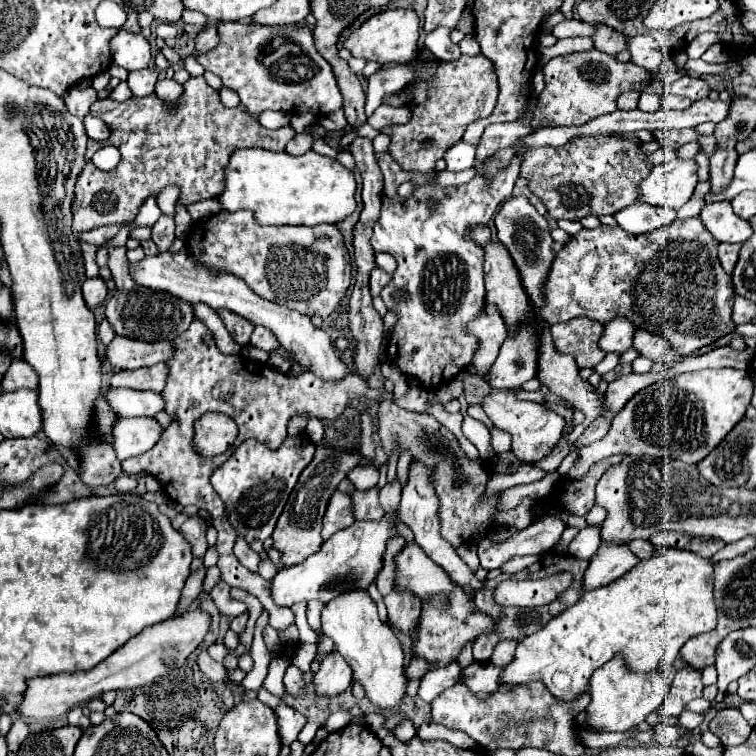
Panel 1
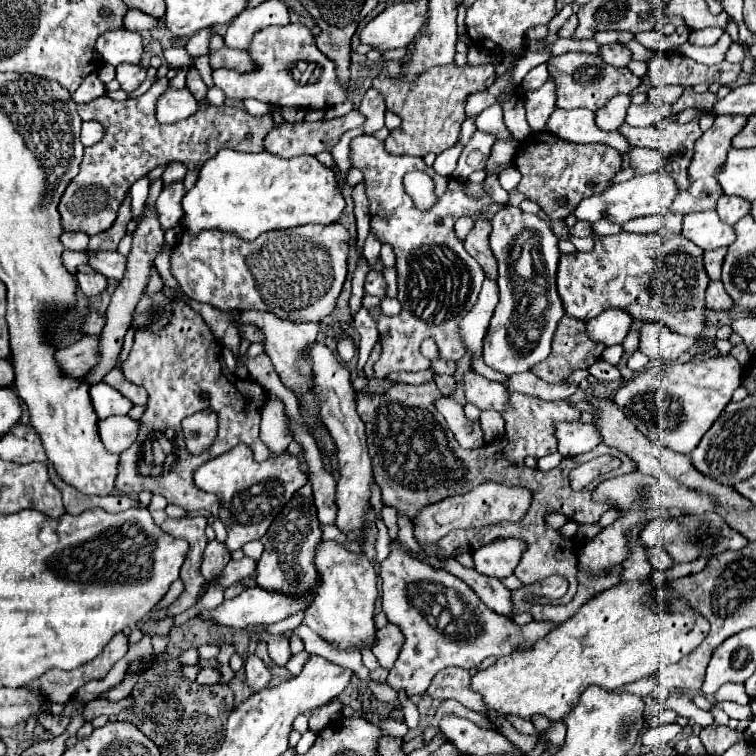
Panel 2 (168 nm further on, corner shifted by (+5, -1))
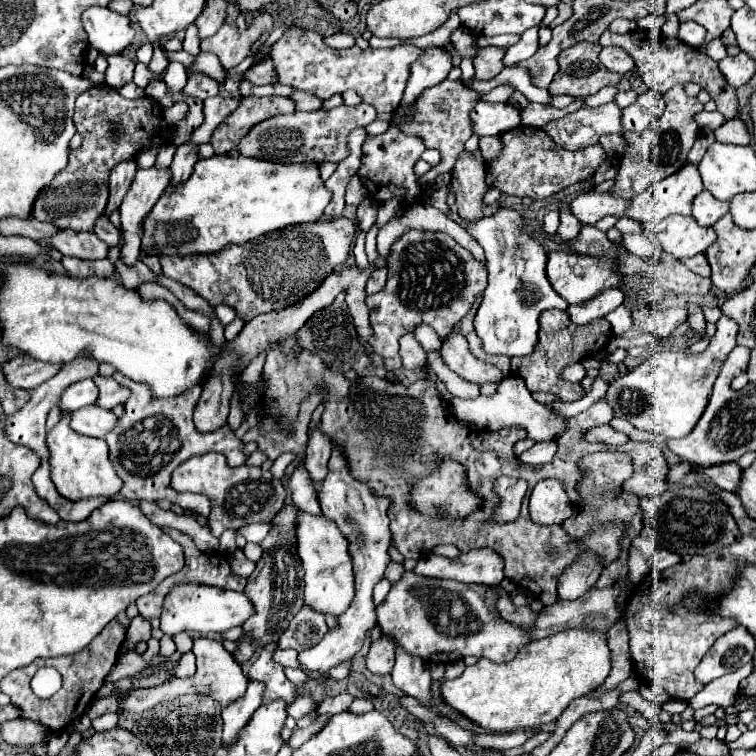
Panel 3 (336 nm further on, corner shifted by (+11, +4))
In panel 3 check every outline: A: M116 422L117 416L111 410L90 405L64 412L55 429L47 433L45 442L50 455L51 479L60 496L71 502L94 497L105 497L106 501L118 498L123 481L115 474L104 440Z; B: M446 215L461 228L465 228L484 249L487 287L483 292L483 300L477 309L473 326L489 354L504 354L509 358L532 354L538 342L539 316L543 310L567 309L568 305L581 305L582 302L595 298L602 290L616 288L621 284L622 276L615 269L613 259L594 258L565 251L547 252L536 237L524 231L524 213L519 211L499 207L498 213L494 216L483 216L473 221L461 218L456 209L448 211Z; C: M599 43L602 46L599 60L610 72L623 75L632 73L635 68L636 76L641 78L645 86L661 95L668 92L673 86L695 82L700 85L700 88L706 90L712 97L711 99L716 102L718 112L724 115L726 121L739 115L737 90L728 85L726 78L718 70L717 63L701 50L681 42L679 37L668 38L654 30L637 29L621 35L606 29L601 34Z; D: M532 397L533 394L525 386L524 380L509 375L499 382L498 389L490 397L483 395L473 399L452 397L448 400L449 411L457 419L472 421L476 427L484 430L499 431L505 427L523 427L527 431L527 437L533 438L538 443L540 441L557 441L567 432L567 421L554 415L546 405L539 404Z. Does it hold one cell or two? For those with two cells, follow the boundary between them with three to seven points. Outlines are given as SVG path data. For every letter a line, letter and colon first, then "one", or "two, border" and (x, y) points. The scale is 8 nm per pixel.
A: two, border (69, 413), (68, 425), (73, 431), (82, 435), (103, 439)
B: two, border (547, 252), (545, 262), (547, 281), (569, 304)
C: two, border (602, 47), (610, 44), (618, 45), (631, 57), (635, 67)
D: one

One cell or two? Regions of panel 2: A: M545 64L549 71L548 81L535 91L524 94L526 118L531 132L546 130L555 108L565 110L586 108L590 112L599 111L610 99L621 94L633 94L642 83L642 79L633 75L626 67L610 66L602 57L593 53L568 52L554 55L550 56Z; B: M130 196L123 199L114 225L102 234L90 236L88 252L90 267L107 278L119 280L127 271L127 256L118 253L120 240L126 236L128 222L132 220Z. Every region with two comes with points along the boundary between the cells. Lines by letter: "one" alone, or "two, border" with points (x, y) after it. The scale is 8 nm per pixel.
A: two, border (549, 78), (554, 84), (555, 107)
B: two, border (117, 250), (103, 251), (90, 253)

